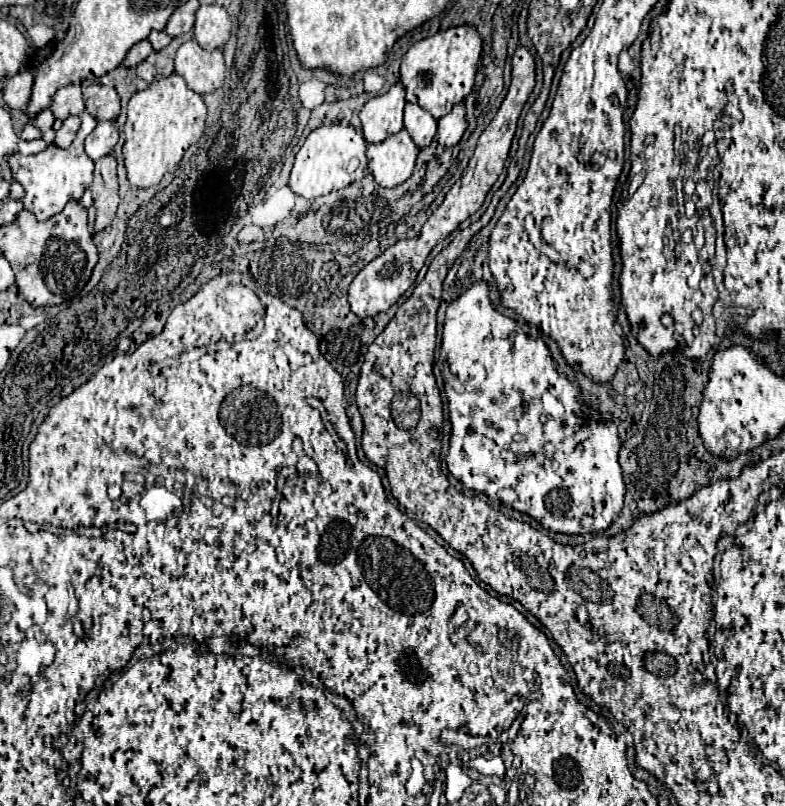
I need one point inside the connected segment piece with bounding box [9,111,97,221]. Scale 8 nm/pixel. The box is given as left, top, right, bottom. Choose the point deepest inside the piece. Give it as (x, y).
(50, 179)

